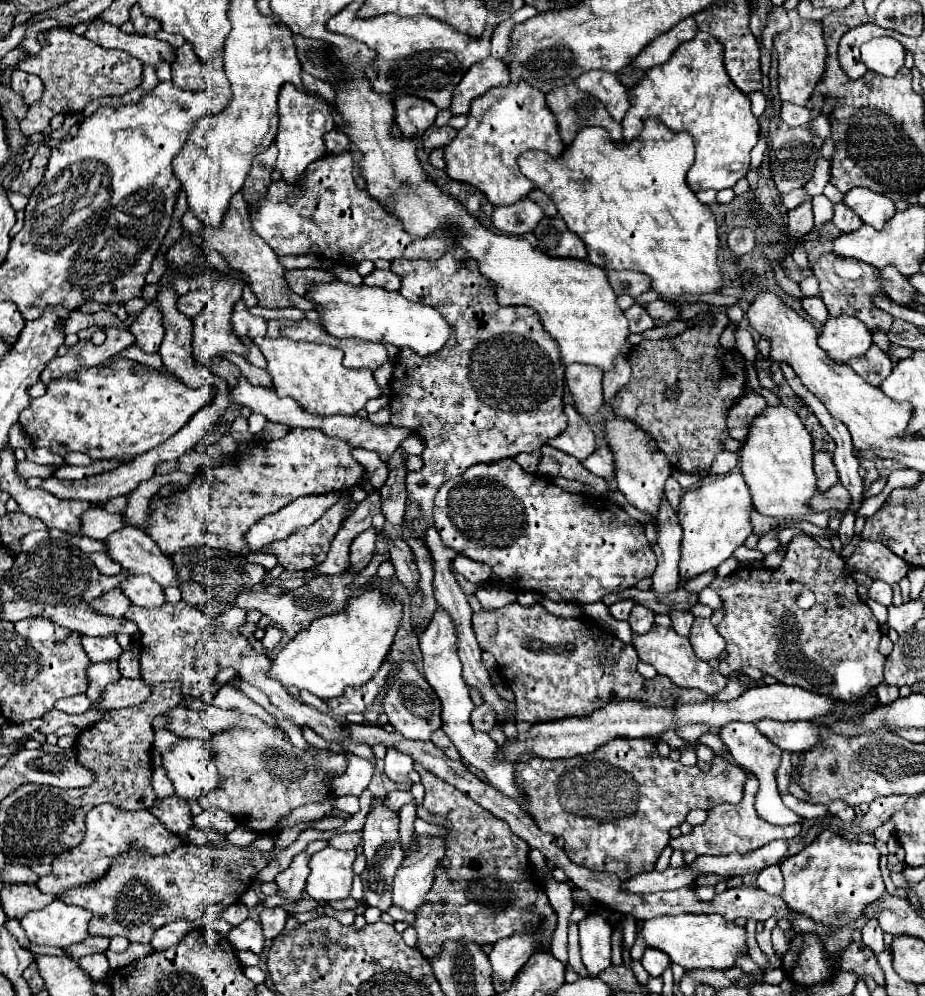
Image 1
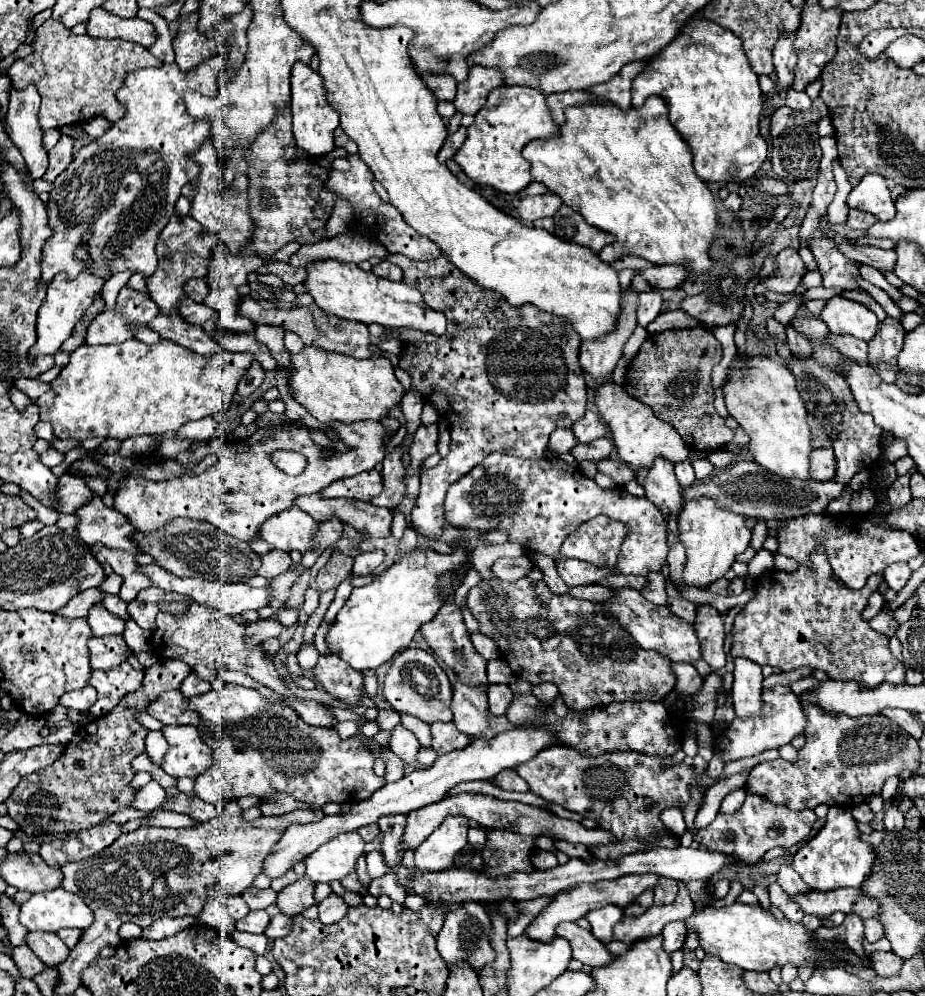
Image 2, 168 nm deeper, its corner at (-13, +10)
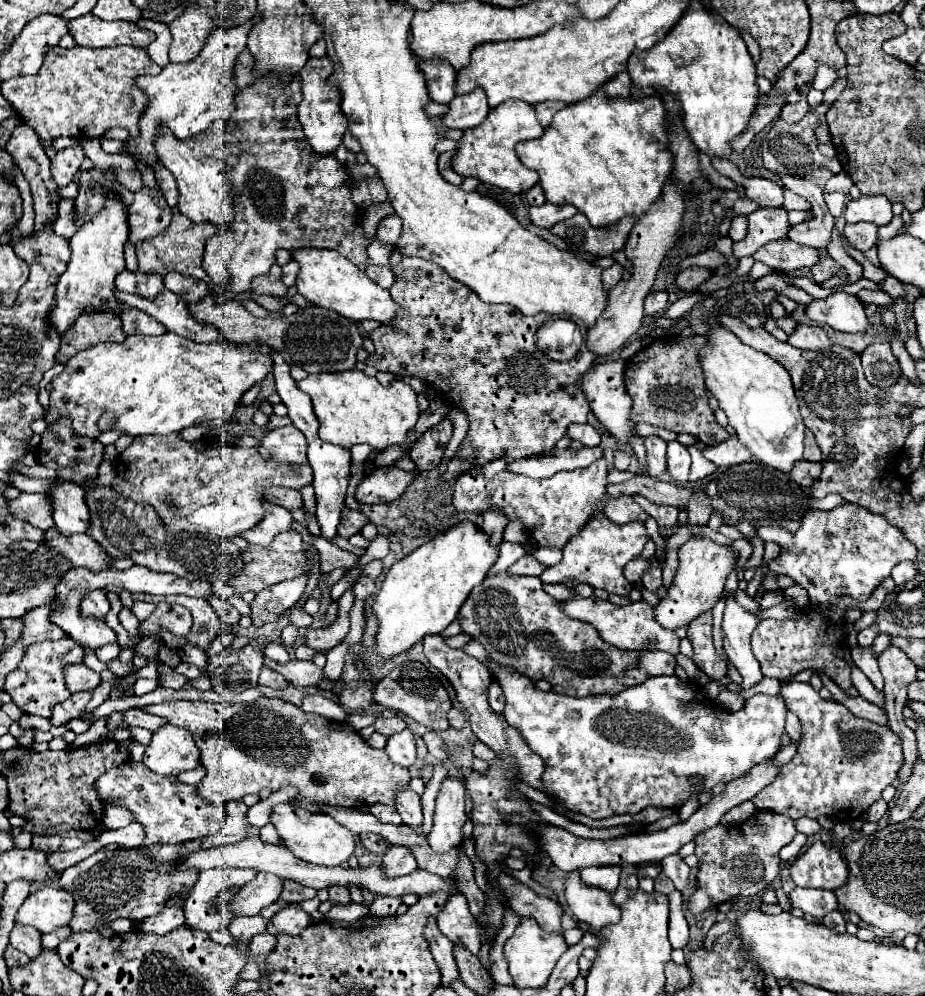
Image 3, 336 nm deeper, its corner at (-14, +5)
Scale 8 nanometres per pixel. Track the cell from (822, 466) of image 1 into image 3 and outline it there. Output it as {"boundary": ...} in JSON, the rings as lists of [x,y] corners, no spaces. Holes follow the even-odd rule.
{"boundary":[[[800,460],[800,462],[796,462],[796,466],[792,468],[790,478],[792,478],[794,482],[798,482],[800,486],[810,488],[810,486],[820,478],[820,472],[822,472],[822,462]]]}

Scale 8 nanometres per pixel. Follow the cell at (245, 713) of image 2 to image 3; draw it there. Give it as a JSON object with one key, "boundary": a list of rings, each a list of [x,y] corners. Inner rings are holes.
{"boundary":[[[258,698],[256,702],[252,704],[226,704],[226,702],[184,702],[184,700],[178,700],[178,702],[164,702],[164,704],[152,704],[148,706],[148,710],[152,714],[158,714],[158,716],[164,716],[168,718],[170,724],[176,724],[180,728],[186,728],[192,732],[194,736],[194,742],[196,746],[200,748],[202,752],[202,766],[206,768],[206,776],[202,778],[202,782],[196,786],[198,788],[198,794],[204,802],[208,804],[226,804],[230,800],[242,800],[246,794],[258,794],[262,788],[268,788],[270,792],[276,792],[280,788],[296,788],[298,790],[298,800],[302,802],[308,802],[308,804],[328,804],[328,806],[344,806],[344,808],[364,808],[364,806],[372,806],[372,804],[392,804],[392,794],[396,794],[396,786],[408,786],[410,782],[410,772],[408,768],[404,766],[398,766],[398,764],[392,764],[386,750],[376,750],[372,746],[368,746],[362,736],[358,736],[358,732],[346,724],[346,722],[336,722],[336,720],[328,720],[324,716],[318,716],[318,714],[306,714],[304,710],[300,710],[298,706],[292,706],[280,698]]]}

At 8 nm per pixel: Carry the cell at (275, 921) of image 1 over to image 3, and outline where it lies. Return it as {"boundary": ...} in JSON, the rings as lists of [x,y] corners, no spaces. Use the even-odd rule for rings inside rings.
{"boundary":[[[258,934],[256,938],[252,938],[250,942],[250,956],[260,956],[260,954],[268,954],[272,948],[276,948],[276,936],[274,934]]]}

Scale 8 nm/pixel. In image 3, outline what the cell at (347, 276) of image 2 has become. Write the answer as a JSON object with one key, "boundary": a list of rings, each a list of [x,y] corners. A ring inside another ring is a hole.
{"boundary":[[[300,248],[292,252],[292,258],[300,264],[300,272],[296,278],[298,294],[302,294],[308,302],[334,310],[340,316],[362,322],[376,320],[386,326],[394,326],[394,316],[400,310],[400,304],[392,300],[390,292],[376,282],[372,282],[366,272],[358,270],[348,258],[338,254],[336,250],[318,250],[318,248]]]}

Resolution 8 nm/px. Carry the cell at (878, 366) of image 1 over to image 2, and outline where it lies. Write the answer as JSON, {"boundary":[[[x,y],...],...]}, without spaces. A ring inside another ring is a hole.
{"boundary":[[[829,333],[827,339],[825,339],[825,343],[831,345],[831,347],[835,347],[839,353],[843,353],[849,359],[853,357],[859,363],[865,363],[867,361],[867,343],[861,341],[861,339],[855,339],[851,335]]]}

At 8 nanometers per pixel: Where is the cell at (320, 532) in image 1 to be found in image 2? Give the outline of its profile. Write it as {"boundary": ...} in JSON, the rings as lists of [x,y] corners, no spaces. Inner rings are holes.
{"boundary":[[[297,505],[269,517],[261,525],[261,537],[273,547],[281,551],[309,551],[313,547],[311,535],[317,531],[317,523],[301,511]]]}

